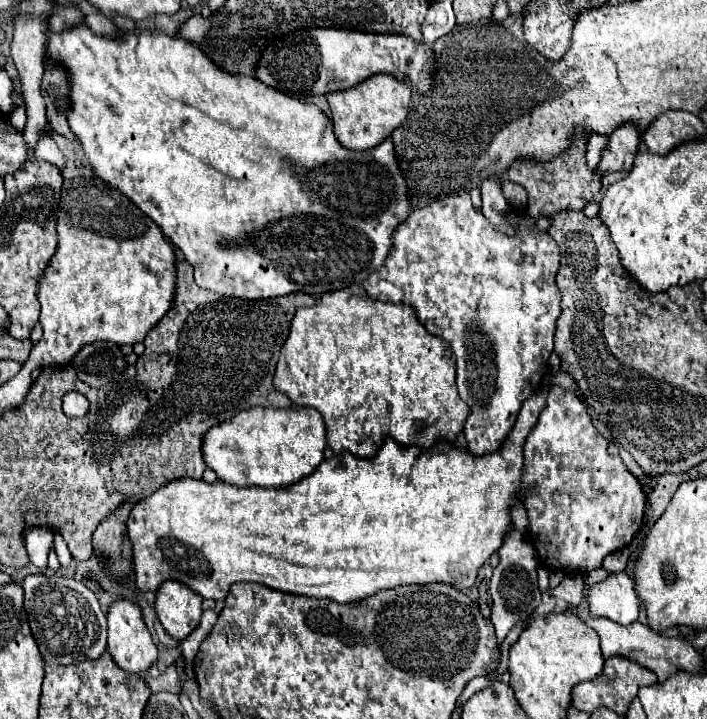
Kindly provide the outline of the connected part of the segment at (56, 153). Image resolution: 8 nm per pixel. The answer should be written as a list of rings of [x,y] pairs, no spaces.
[[[44,132],[44,134],[38,138],[38,142],[36,142],[36,158],[46,160],[46,162],[52,162],[52,164],[56,164],[60,170],[64,170],[66,158],[64,158],[62,152],[58,150],[58,146],[56,146],[56,142],[54,142],[54,138],[52,138],[50,132]]]

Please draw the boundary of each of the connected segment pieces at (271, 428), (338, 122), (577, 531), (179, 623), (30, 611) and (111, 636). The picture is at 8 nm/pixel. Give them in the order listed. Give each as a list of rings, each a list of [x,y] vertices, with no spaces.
[[[296,406],[286,410],[250,408],[238,412],[228,422],[212,426],[212,430],[208,430],[208,434],[204,436],[202,454],[204,454],[204,464],[216,472],[220,482],[240,486],[240,488],[250,488],[250,486],[284,488],[294,482],[300,482],[304,476],[316,470],[316,466],[324,460],[324,446],[326,446],[326,428],[324,428],[322,414],[318,410],[296,408]]]
[[[374,74],[350,90],[328,94],[326,98],[332,110],[336,140],[348,150],[376,148],[380,142],[390,138],[392,132],[406,120],[410,110],[410,96],[412,90],[408,80],[396,80],[388,74]]]
[[[552,386],[548,404],[524,444],[522,504],[528,514],[528,536],[544,566],[566,574],[586,574],[602,566],[606,554],[626,548],[642,528],[646,494],[620,458],[608,454],[608,440],[596,432],[582,402],[560,386]]]
[[[166,580],[156,592],[154,610],[166,634],[182,642],[200,624],[202,598],[182,582]]]
[[[30,574],[24,578],[24,610],[28,614],[28,624],[40,654],[46,664],[70,664],[96,660],[106,650],[106,614],[100,610],[96,596],[82,584],[66,576],[46,576],[46,574]]]
[[[118,600],[110,606],[110,612],[108,612],[108,652],[112,654],[114,662],[124,672],[140,674],[140,676],[146,676],[150,666],[154,666],[154,662],[158,658],[158,650],[156,650],[152,636],[142,620],[140,608],[128,600]]]

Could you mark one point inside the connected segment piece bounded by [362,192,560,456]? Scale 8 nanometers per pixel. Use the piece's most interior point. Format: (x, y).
(494, 299)

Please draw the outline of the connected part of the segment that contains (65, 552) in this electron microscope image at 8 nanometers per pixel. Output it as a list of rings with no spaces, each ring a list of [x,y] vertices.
[[[59,532],[54,533],[54,550],[60,565],[67,568],[72,561],[71,553]]]

